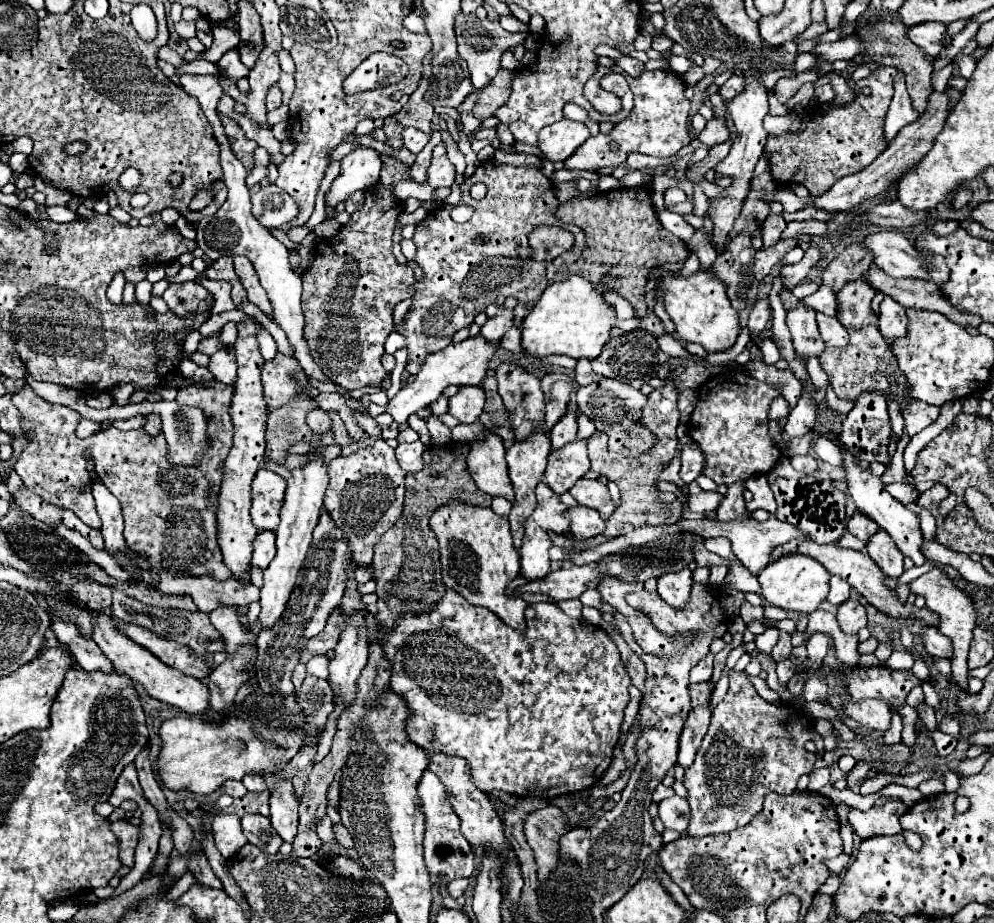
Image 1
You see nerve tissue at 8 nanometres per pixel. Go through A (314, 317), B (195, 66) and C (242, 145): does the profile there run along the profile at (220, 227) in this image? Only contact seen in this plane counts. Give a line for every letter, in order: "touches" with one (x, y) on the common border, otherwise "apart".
A: touches (304, 334)
B: touches (198, 73)
C: touches (230, 144)

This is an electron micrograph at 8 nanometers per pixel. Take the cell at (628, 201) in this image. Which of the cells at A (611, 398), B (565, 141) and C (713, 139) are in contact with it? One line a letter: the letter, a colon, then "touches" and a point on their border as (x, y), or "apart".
A: apart
B: apart
C: apart

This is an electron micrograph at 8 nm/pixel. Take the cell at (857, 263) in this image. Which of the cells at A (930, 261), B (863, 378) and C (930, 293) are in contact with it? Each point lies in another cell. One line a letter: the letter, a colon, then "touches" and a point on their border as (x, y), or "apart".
A: touches (869, 251)
B: touches (848, 282)
C: touches (866, 269)

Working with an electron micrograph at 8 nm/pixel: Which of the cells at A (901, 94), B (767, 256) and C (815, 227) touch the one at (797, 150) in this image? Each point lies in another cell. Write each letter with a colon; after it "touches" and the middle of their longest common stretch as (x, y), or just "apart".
A: touches (888, 107)
B: apart
C: apart

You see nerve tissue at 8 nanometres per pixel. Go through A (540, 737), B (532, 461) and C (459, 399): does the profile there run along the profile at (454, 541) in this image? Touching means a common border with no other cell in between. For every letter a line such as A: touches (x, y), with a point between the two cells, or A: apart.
A: touches (491, 611)
B: touches (511, 534)
C: apart

